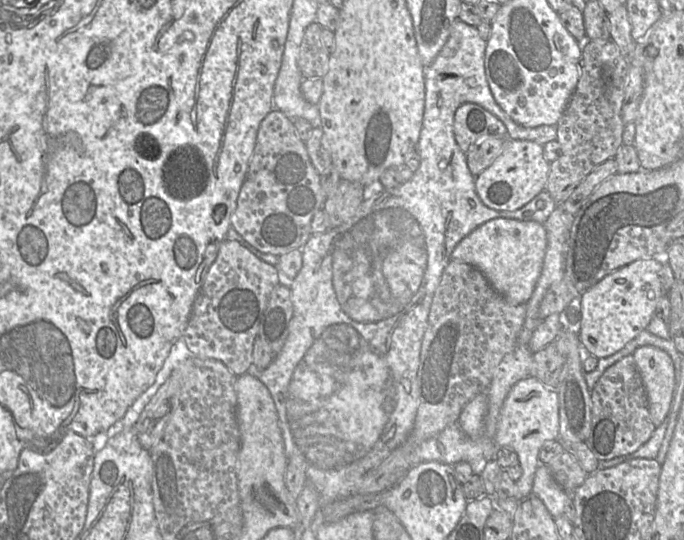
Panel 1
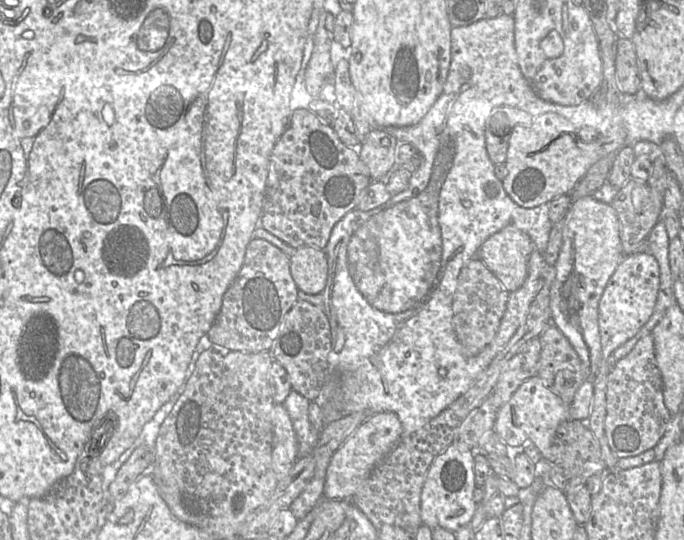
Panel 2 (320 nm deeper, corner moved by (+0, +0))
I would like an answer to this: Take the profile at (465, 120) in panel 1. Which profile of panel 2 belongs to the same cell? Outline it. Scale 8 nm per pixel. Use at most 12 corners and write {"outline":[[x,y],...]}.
{"outline":[[494,108],[485,124],[493,164],[505,163],[517,125],[534,117],[518,108]]}

